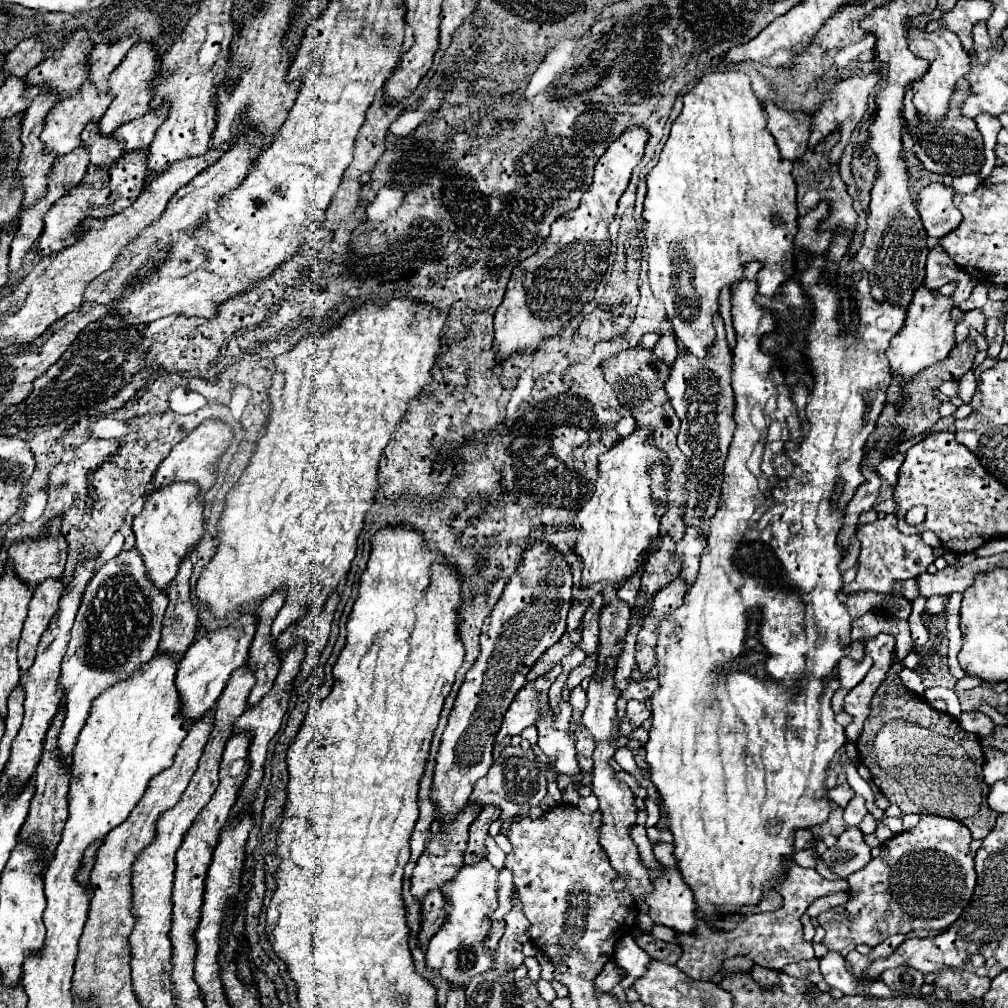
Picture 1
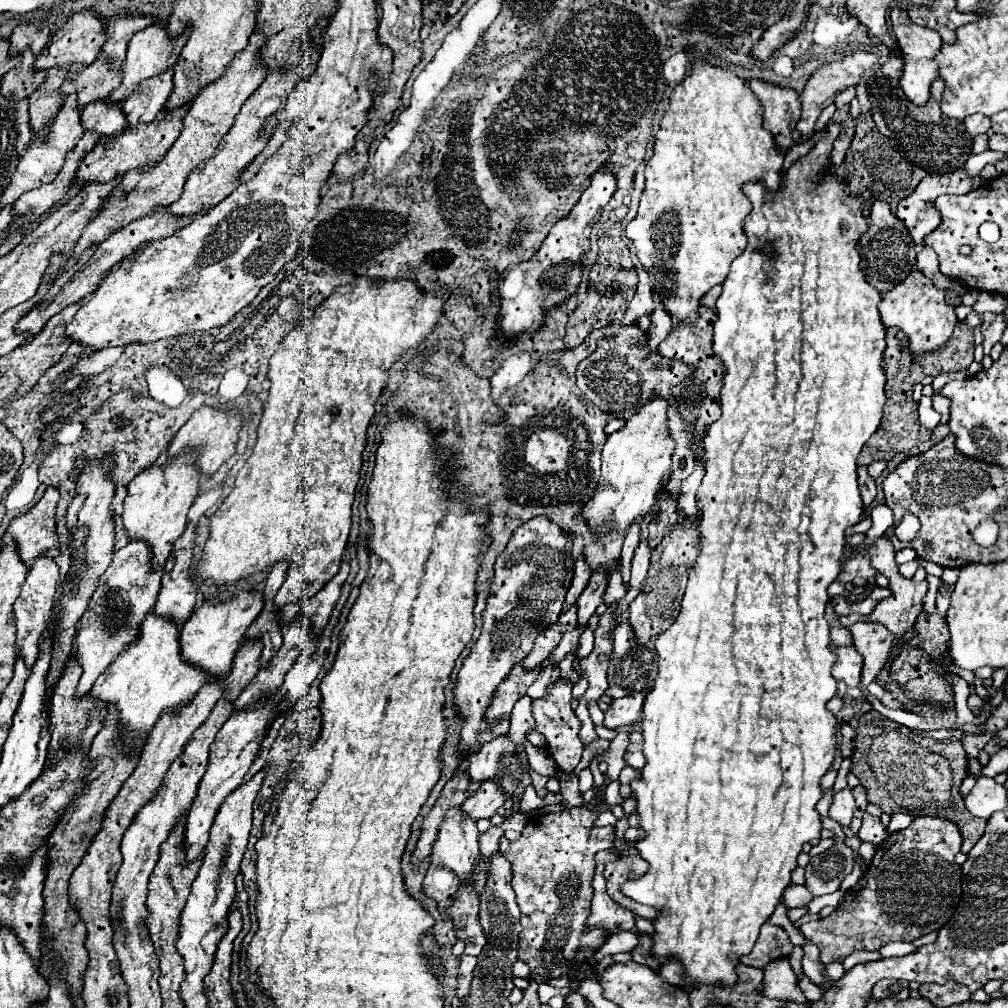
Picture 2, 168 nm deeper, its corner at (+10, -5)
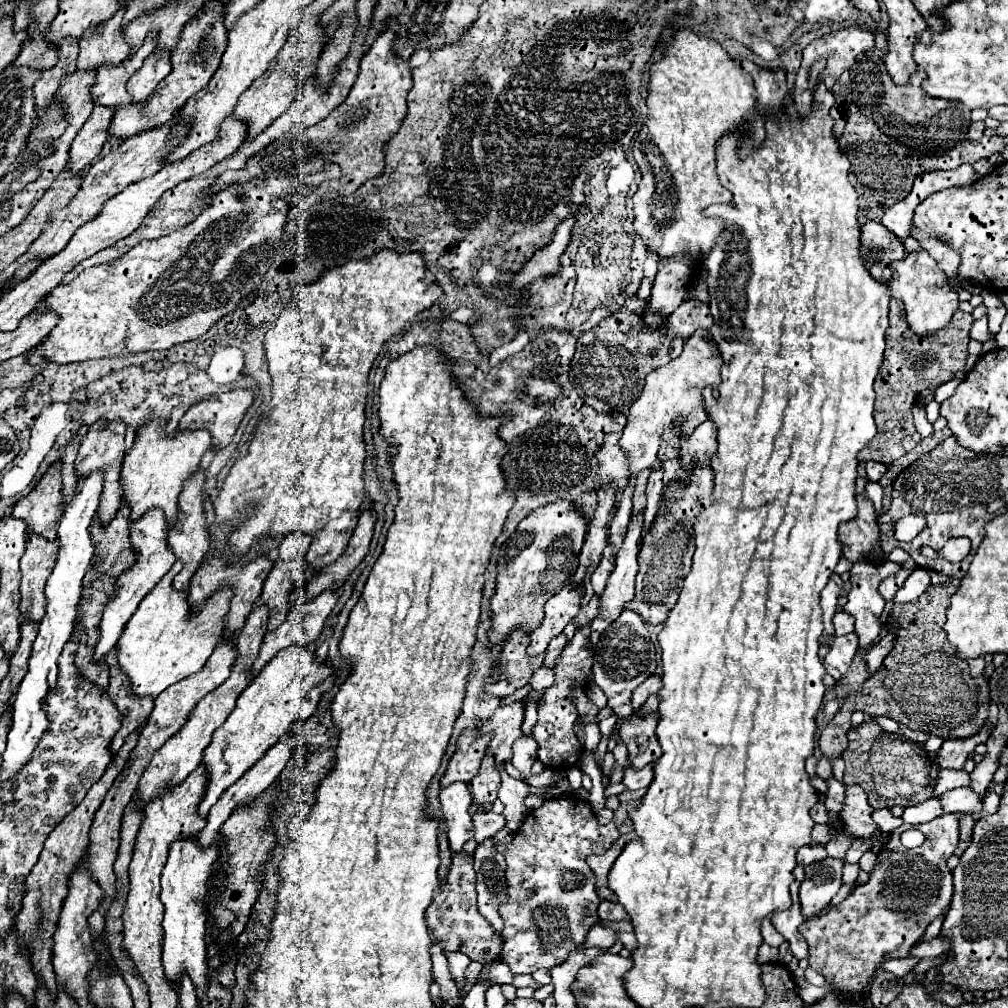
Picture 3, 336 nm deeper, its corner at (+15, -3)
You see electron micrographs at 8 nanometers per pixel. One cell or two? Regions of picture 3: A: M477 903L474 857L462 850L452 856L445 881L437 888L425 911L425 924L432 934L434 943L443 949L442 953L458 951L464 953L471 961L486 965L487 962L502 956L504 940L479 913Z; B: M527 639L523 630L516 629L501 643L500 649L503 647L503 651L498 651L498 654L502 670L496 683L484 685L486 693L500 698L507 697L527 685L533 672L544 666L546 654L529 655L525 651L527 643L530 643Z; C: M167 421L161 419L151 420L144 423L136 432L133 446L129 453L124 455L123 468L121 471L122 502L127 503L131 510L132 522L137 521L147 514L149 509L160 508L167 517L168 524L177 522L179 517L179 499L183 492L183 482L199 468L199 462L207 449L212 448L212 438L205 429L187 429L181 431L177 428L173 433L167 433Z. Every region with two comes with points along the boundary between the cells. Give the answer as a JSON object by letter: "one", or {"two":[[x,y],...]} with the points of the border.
{"A":"one","B":"one","C":"one"}

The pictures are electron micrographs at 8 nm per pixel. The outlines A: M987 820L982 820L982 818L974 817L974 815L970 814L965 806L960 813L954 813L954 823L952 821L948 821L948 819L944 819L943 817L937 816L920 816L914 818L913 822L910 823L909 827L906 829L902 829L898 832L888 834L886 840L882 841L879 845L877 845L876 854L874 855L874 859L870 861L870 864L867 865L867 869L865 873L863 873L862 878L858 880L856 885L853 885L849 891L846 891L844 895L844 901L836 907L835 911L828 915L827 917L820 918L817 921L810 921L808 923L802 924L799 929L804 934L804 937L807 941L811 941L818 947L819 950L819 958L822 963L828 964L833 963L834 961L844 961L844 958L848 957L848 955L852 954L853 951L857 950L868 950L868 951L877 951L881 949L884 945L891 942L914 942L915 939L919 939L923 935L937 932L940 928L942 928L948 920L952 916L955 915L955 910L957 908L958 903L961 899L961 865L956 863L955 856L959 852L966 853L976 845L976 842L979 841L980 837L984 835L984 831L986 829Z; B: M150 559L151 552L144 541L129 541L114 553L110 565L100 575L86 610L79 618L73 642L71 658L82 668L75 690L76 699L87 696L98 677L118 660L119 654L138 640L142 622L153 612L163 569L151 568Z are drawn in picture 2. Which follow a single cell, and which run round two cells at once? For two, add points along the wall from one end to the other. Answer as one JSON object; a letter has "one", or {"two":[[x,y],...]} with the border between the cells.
{"A":{"two":[[954,823],[961,836],[961,851]]},"B":"one"}

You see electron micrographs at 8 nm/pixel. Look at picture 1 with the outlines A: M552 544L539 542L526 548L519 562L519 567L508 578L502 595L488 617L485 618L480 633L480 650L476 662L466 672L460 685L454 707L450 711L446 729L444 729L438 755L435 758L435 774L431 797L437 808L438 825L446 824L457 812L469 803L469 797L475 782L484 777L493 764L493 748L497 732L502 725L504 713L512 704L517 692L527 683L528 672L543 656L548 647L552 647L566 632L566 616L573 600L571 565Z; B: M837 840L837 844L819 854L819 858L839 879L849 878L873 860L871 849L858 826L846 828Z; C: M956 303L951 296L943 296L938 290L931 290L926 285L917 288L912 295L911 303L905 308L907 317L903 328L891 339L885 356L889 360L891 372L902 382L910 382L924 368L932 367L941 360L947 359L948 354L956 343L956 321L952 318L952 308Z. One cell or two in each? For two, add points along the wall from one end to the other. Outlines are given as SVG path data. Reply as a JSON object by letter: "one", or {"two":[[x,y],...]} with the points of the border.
{"A":"one","B":"one","C":"one"}

